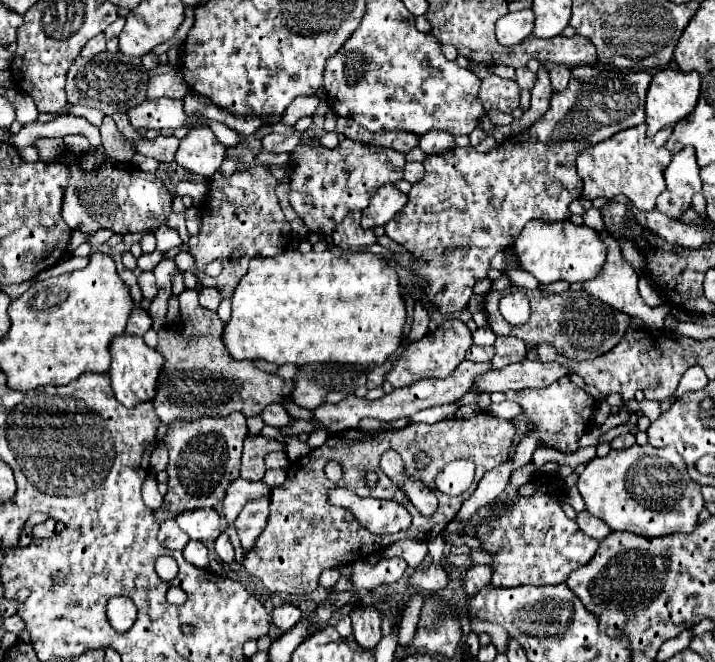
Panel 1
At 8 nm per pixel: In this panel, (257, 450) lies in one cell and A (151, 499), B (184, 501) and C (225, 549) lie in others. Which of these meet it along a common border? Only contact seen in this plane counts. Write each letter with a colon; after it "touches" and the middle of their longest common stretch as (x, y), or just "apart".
A: apart
B: touches (241, 455)
C: apart

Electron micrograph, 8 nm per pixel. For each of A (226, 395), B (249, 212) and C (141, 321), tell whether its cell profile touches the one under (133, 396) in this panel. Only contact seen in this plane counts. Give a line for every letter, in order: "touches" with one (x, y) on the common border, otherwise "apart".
A: touches (159, 373)
B: apart
C: touches (133, 334)

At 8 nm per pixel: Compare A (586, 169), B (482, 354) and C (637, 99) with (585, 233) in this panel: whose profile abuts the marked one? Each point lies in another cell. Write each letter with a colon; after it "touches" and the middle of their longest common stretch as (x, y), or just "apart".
A: apart
B: apart
C: touches (541, 222)

